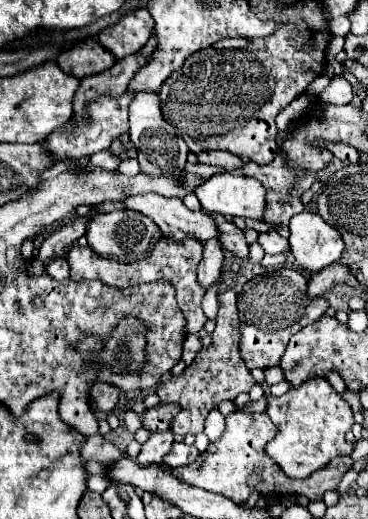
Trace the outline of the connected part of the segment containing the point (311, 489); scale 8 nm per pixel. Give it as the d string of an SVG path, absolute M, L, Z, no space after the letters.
M234 411L234 413L226 415L226 429L220 435L220 439L210 443L208 449L196 459L196 463L186 465L186 467L176 467L172 471L172 475L178 477L182 483L188 483L188 485L212 491L212 493L220 493L220 495L232 499L234 503L246 503L246 499L250 495L250 487L248 487L246 479L250 473L260 473L264 479L260 485L260 491L270 497L282 499L282 497L290 497L290 495L306 495L310 501L318 501L318 499L322 499L322 495L326 491L338 487L342 475L352 465L352 459L348 455L344 455L344 457L332 459L328 463L328 467L316 471L308 479L290 479L290 477L282 475L278 465L264 451L266 443L274 439L274 433L276 433L276 427L266 413Z

